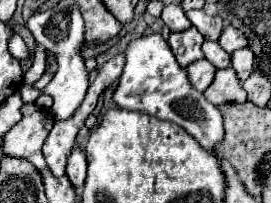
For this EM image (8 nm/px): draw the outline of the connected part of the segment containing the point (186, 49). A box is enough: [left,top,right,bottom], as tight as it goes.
[169,26,205,68]

